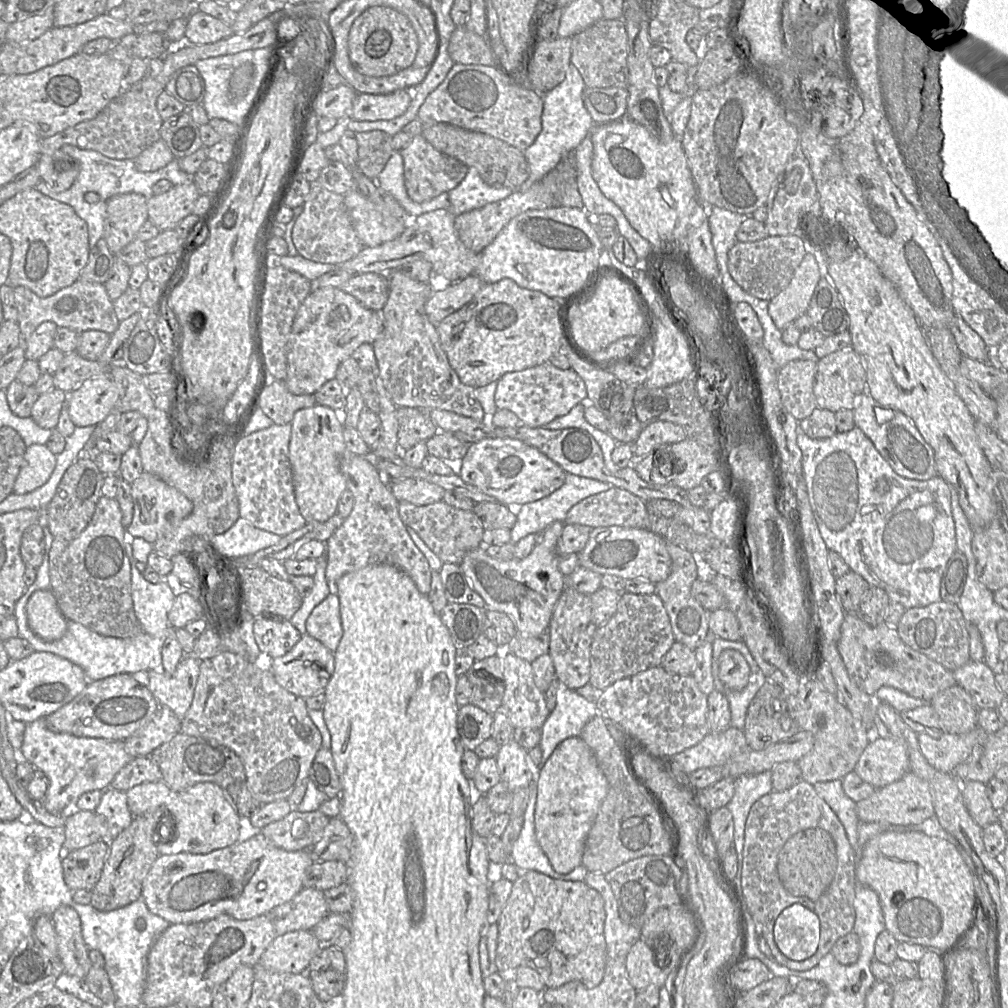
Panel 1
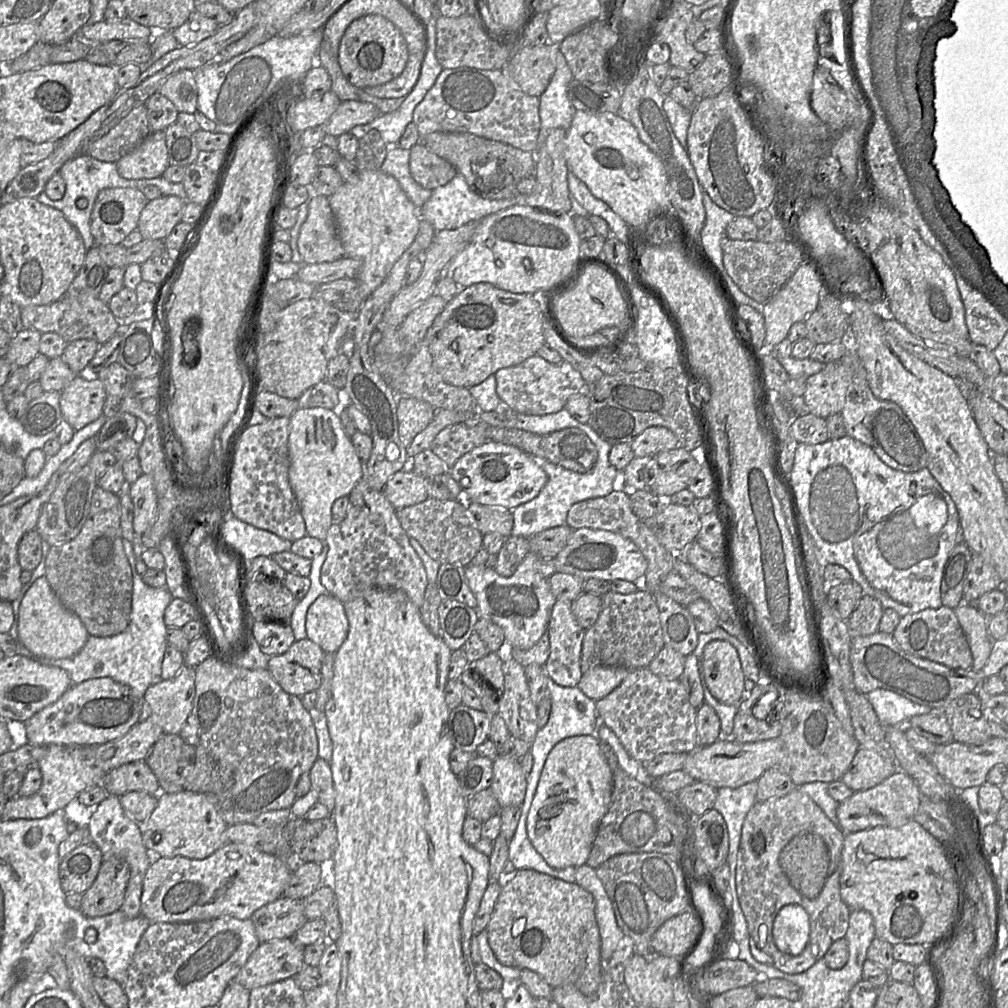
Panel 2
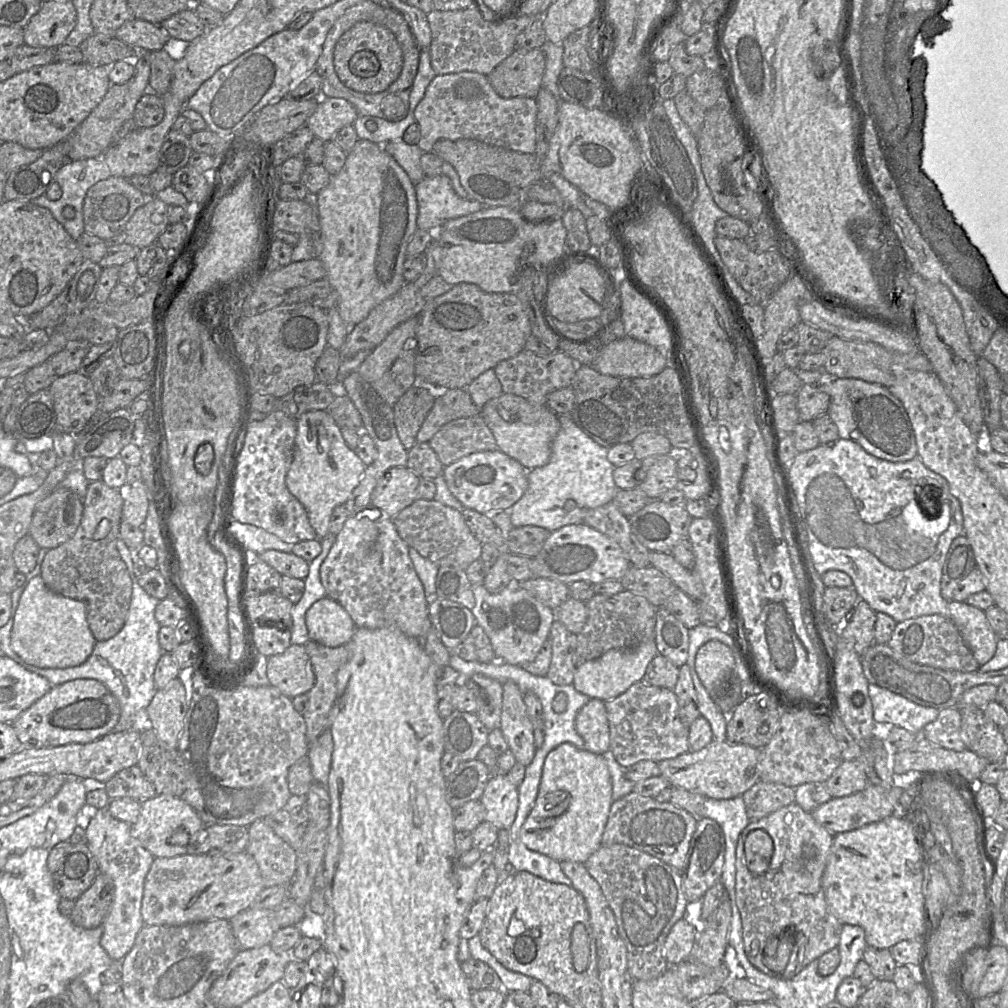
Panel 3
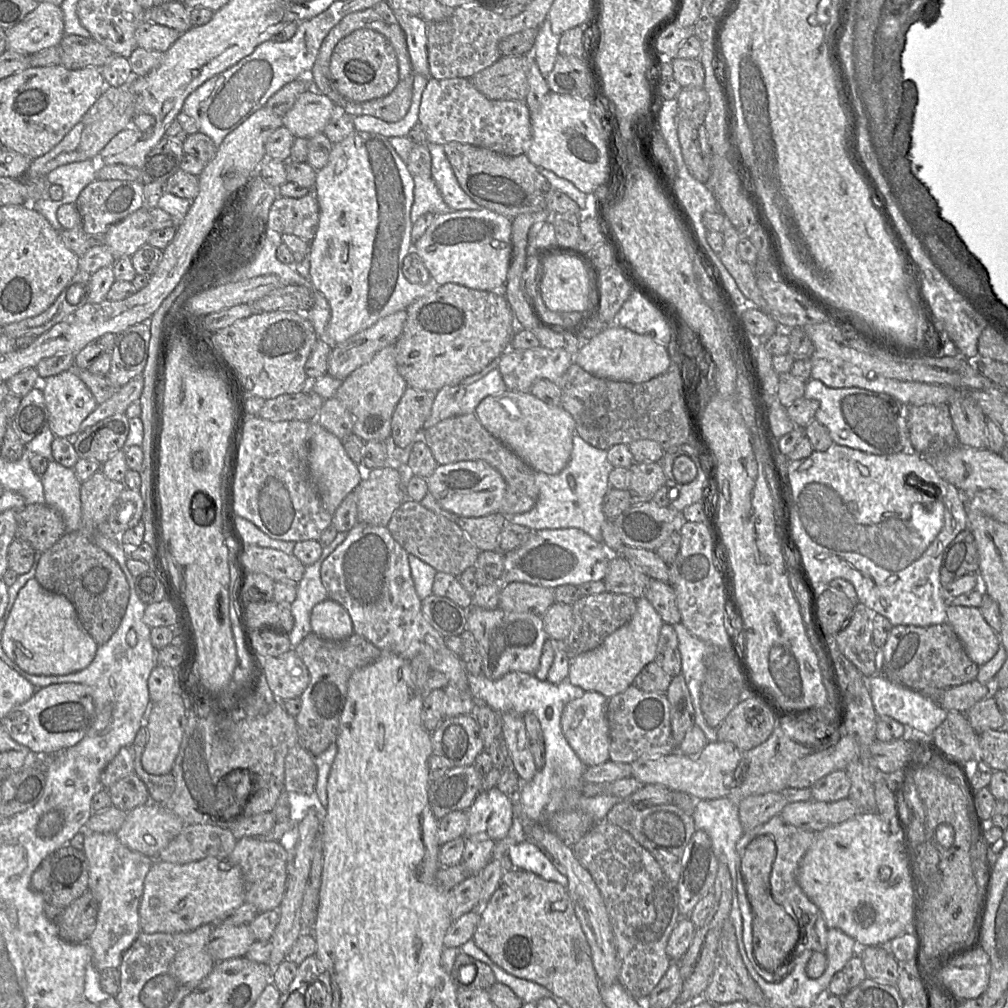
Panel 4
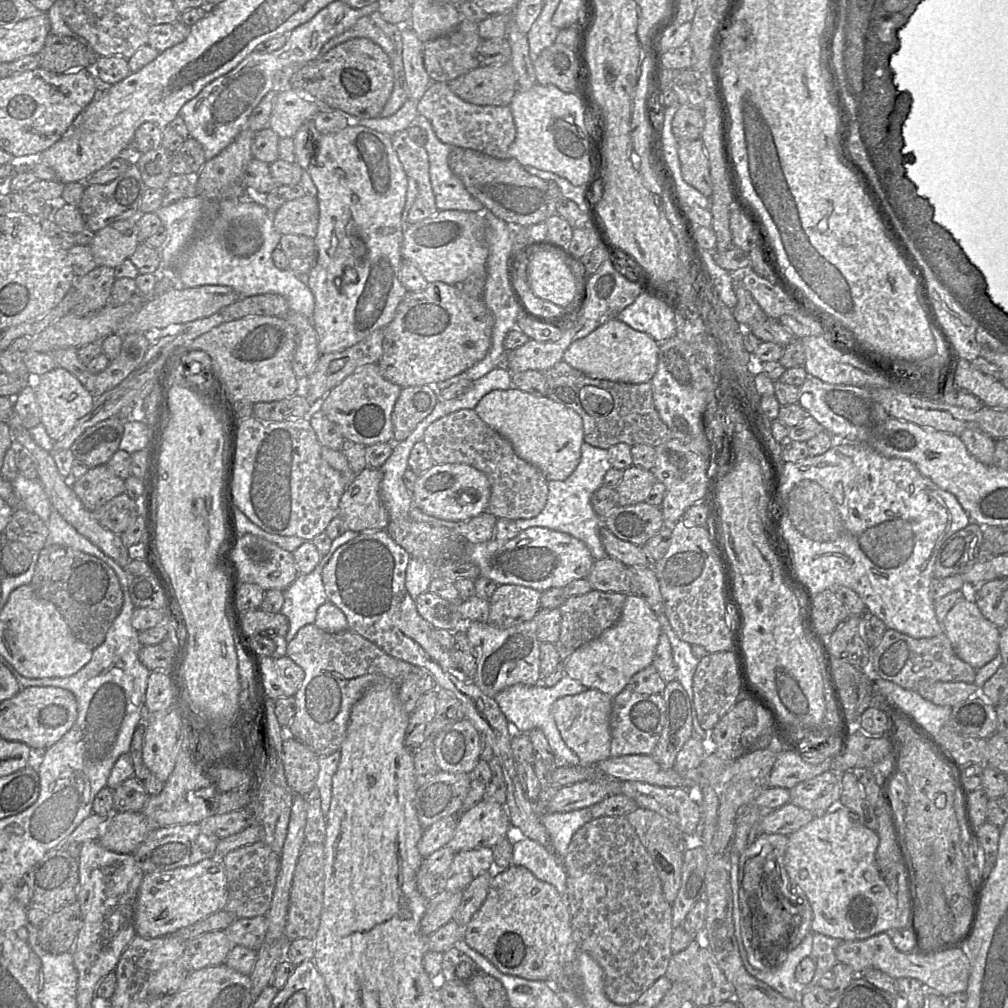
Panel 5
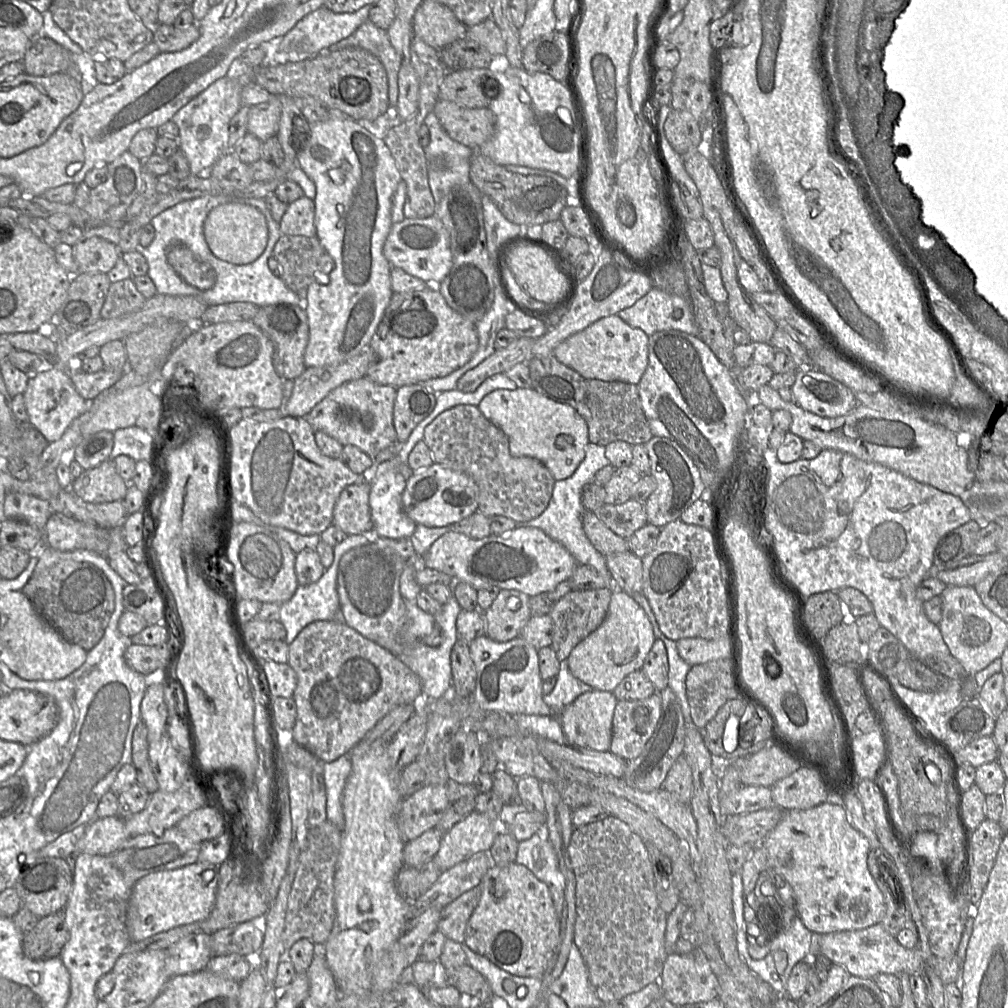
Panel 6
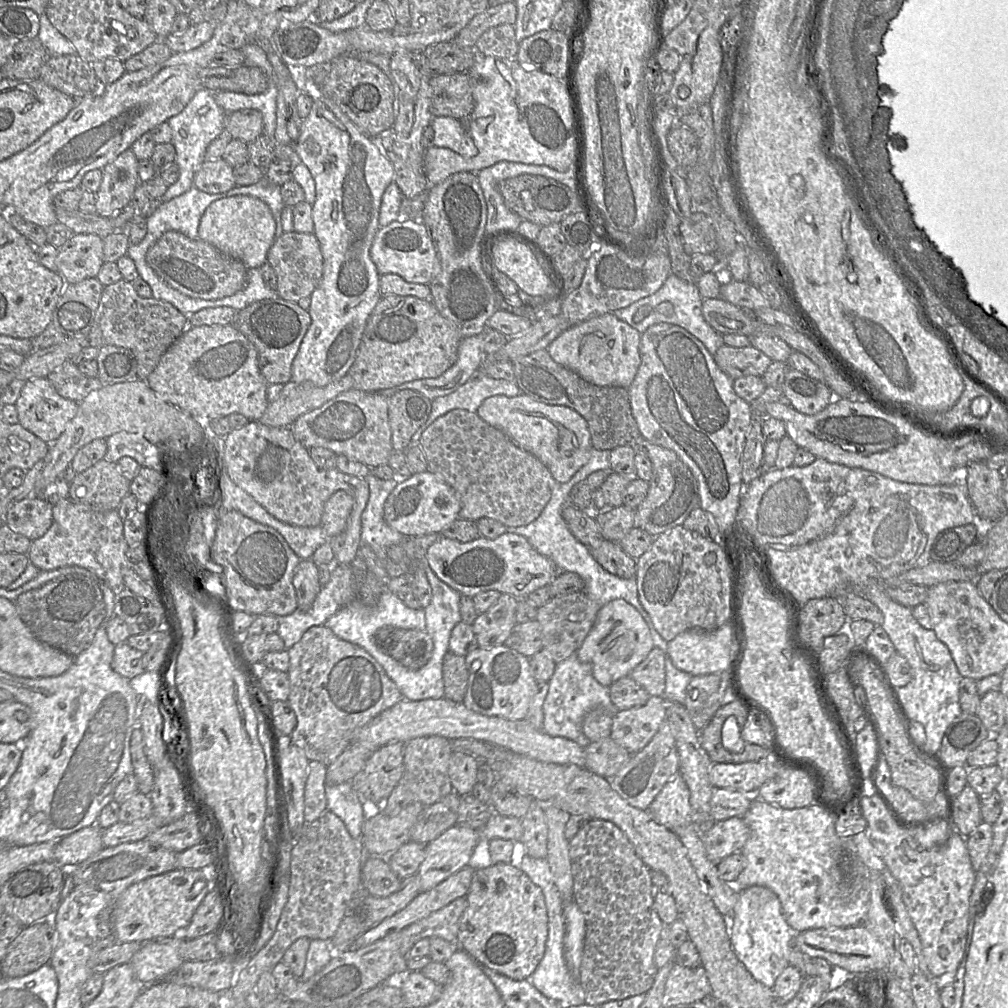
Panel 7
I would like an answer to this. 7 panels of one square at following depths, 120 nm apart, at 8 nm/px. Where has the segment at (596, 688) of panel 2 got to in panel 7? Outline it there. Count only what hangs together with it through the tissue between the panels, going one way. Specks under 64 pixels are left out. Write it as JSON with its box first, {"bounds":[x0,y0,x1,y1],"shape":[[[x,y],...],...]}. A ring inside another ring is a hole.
{"bounds":[578,599,654,688],"shape":[[[624,599],[603,605],[589,634],[578,648],[578,659],[591,666],[594,678],[607,688],[640,664],[654,648],[650,630],[637,609]]]}

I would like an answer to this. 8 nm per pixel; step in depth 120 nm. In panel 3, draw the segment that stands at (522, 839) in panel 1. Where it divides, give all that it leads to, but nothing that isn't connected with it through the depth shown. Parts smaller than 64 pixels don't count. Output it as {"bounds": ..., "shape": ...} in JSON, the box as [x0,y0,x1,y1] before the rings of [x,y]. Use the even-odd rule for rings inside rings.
{"bounds":[509,835,573,887],"shape":[[[516,835],[509,848],[509,863],[519,871],[526,871],[553,883],[573,887],[572,881],[563,872],[560,862],[547,855],[529,849]]]}

